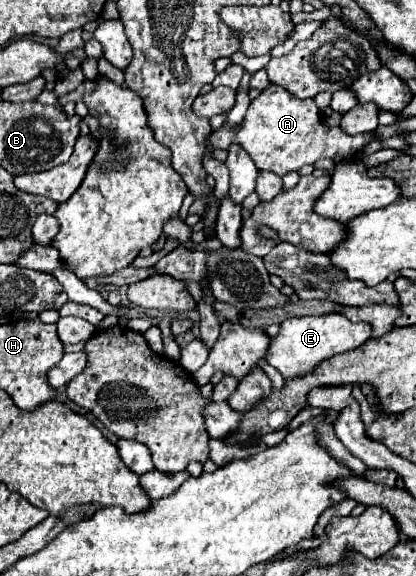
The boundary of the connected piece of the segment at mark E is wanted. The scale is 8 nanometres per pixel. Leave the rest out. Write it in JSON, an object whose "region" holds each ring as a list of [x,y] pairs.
{"region":[[[324,314],[324,316],[302,316],[302,318],[288,318],[280,334],[272,338],[272,344],[266,354],[266,362],[272,364],[286,380],[296,376],[312,374],[318,362],[324,362],[336,354],[354,350],[368,342],[372,336],[370,326],[366,322],[350,322],[344,314]]]}

